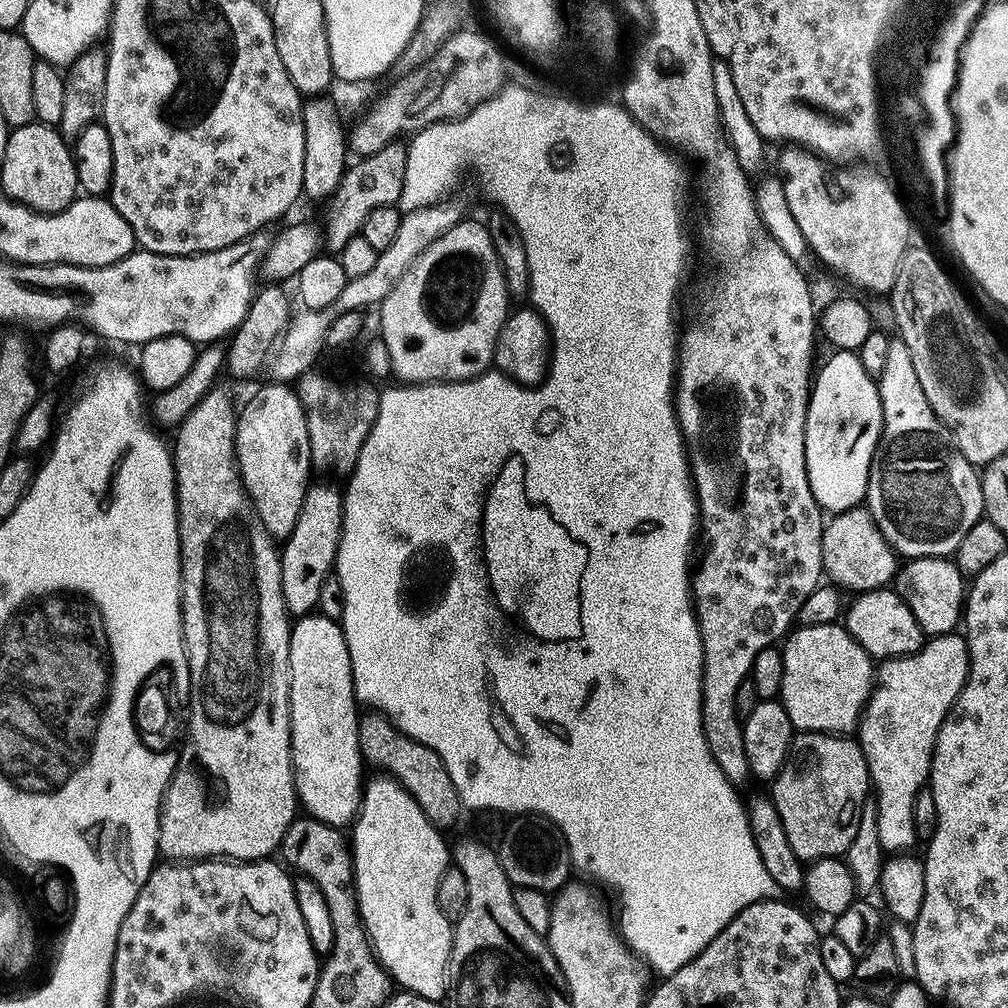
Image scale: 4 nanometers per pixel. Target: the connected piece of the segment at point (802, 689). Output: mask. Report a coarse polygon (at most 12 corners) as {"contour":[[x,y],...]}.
{"contour":[[839,623],[783,641],[778,697],[800,732],[848,734],[874,660]]}

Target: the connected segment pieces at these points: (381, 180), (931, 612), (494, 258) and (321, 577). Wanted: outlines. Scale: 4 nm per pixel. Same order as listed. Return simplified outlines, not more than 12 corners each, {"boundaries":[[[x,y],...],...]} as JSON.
{"boundaries":[[[407,143],[357,159],[327,201],[322,236],[339,254],[366,214],[399,205]],[[955,559],[901,563],[894,590],[925,635],[959,625],[966,576]],[[481,221],[430,242],[379,305],[405,384],[493,367],[510,315]],[[313,483],[279,549],[289,617],[336,567],[344,497]]]}

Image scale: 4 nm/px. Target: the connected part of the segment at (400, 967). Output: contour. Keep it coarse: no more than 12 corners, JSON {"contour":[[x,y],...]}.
{"contour":[[397,780],[351,825],[360,921],[401,989],[446,996],[450,844]]}

